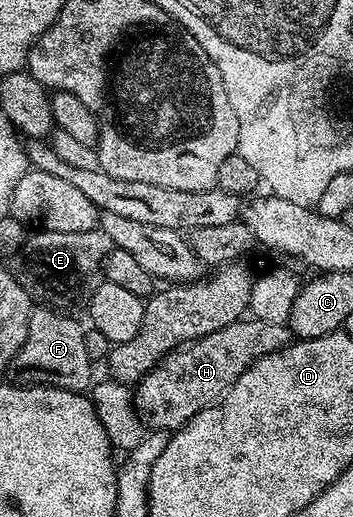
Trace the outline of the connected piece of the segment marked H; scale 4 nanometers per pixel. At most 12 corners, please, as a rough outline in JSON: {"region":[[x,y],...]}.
{"region":[[247,317],[164,356],[136,384],[148,428],[177,430],[290,344]]}

